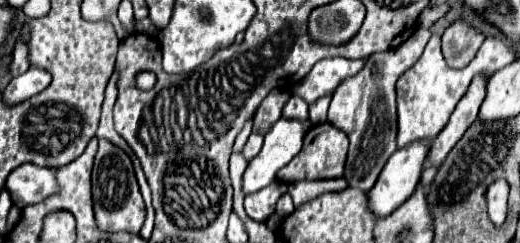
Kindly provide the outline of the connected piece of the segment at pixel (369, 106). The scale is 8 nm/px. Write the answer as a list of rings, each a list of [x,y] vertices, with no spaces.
[[[414,32],[398,48],[390,48],[386,52],[376,52],[364,70],[360,70],[356,76],[344,80],[336,88],[330,108],[328,108],[328,122],[336,124],[336,128],[344,130],[350,140],[344,178],[290,182],[288,194],[292,196],[294,206],[304,204],[324,192],[344,190],[346,182],[348,182],[348,186],[358,188],[362,192],[368,192],[374,186],[386,160],[396,150],[396,92],[394,92],[394,84],[422,56],[426,42],[428,42],[428,38],[416,38],[416,32]]]

